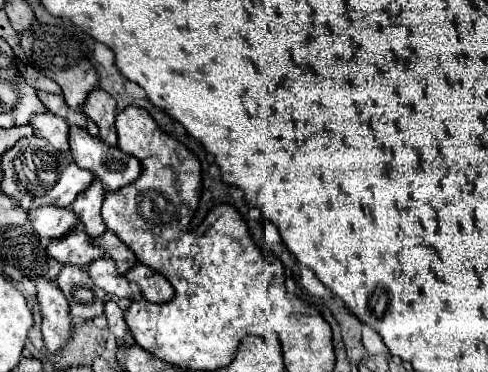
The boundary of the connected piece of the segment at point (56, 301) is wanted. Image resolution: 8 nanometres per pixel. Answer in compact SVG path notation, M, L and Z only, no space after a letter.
M35 277L33 283L37 287L37 303L41 307L43 317L43 341L49 347L49 351L59 351L61 345L67 343L69 331L73 327L69 319L69 303L61 289L47 277Z

